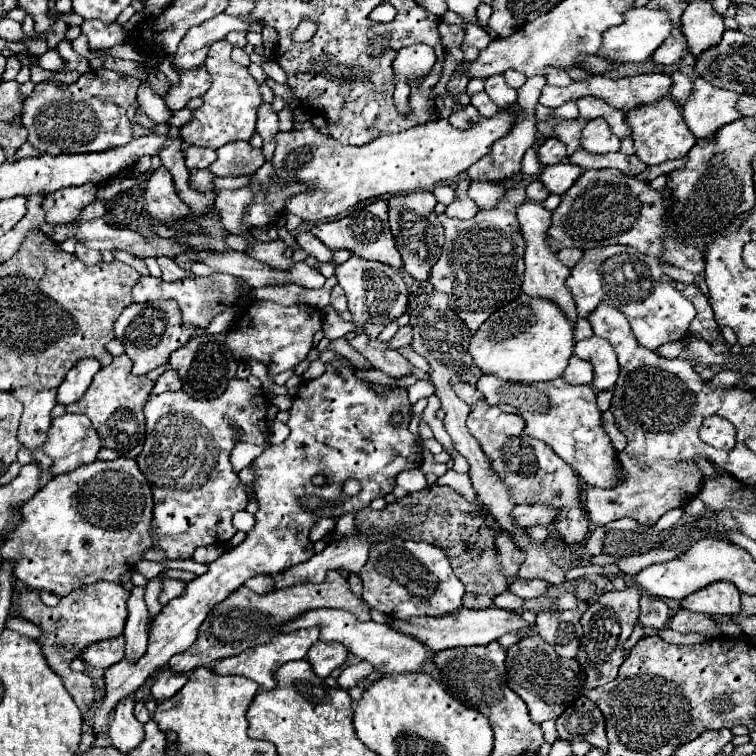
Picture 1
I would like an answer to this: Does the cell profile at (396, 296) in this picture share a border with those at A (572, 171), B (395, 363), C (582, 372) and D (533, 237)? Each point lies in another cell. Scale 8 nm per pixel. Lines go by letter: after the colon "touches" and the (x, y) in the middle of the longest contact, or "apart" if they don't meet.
A: apart
B: touches (368, 337)
C: apart
D: apart

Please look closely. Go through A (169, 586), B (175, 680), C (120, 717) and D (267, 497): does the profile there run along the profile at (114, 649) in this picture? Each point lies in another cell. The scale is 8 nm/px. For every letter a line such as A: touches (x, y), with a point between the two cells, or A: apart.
A: apart
B: apart
C: apart
D: touches (115, 663)

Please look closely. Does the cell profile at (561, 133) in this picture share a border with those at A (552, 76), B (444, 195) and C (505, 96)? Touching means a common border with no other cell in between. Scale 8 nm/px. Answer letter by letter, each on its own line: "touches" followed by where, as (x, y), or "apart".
A: apart
B: apart
C: apart

